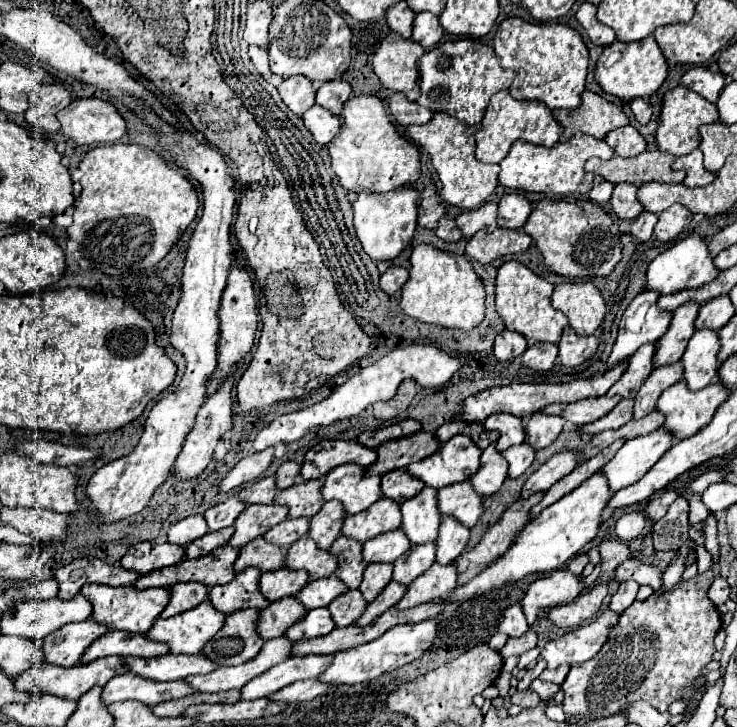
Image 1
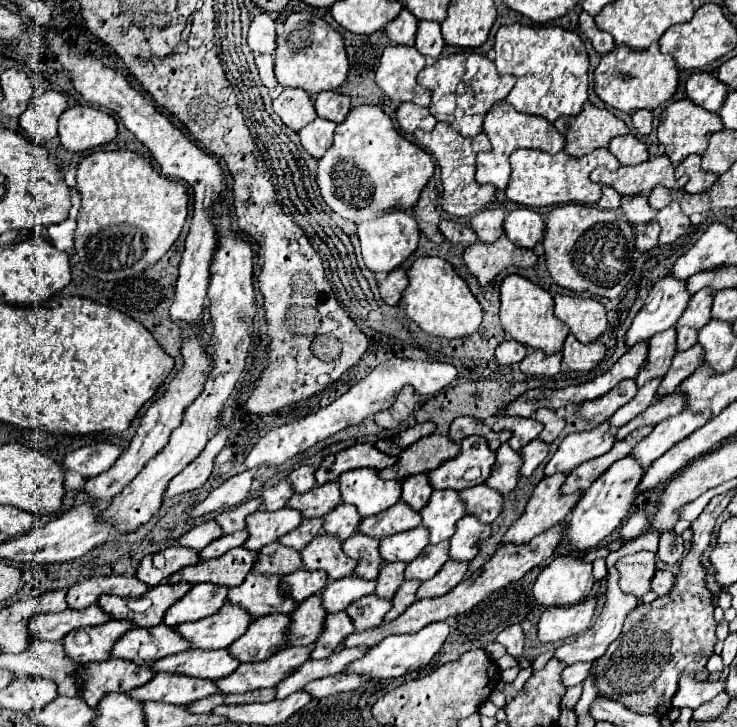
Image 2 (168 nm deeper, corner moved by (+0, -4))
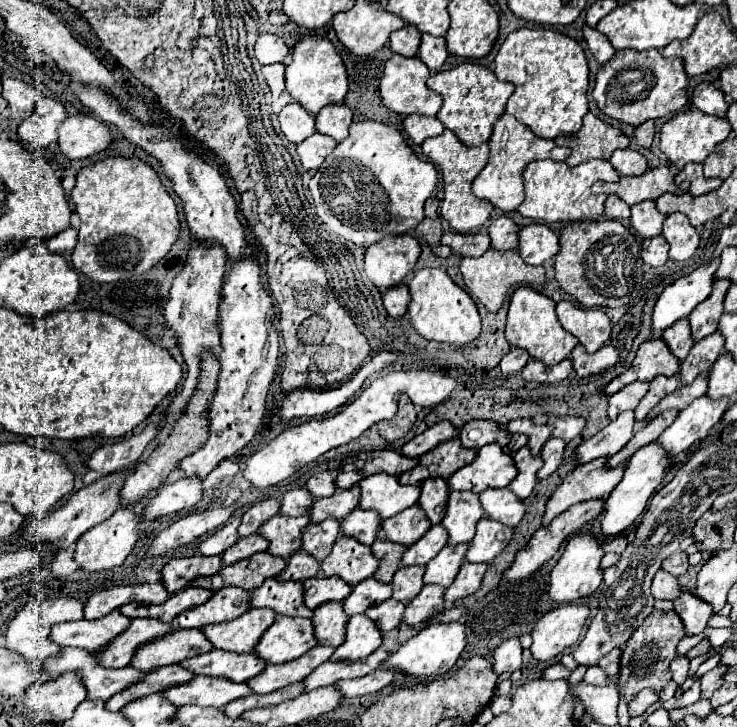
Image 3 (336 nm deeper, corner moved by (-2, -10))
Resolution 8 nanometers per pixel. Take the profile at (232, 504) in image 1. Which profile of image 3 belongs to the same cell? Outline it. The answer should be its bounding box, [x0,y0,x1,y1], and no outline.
[238,499,280,537]

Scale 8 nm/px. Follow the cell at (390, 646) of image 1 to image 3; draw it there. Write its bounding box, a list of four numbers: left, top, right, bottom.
[384,621,466,677]

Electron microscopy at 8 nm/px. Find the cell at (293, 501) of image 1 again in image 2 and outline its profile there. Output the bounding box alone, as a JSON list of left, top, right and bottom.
[286,481,340,517]

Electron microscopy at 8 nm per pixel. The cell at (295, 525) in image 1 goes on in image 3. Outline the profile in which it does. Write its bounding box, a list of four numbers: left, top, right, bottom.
[302,519,340,561]

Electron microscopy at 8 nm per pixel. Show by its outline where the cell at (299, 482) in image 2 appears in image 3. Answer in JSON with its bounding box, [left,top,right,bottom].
[306,471,336,499]

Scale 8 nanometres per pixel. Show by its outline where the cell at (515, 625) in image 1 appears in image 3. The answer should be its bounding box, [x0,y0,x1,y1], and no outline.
[492,637,522,675]

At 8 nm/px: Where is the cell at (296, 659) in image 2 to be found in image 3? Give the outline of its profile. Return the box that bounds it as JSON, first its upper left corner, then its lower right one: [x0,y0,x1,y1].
[248,645,332,695]

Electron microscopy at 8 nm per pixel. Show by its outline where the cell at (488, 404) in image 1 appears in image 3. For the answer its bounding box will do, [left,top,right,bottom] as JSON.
[604,339,680,395]

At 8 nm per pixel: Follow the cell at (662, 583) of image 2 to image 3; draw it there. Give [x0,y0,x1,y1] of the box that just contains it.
[674,591,712,637]

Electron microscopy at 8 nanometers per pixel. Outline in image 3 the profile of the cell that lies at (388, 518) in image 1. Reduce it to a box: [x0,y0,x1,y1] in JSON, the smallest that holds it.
[382,505,432,543]

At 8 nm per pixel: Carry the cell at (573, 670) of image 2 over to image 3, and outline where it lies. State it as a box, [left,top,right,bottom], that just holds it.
[584,665,618,687]

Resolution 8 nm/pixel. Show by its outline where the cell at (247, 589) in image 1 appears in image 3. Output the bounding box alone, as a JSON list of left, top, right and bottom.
[252,579,314,617]

